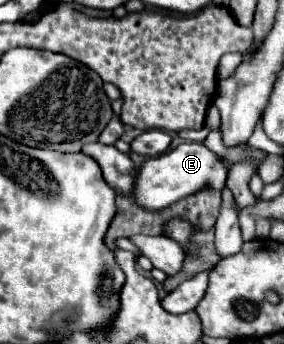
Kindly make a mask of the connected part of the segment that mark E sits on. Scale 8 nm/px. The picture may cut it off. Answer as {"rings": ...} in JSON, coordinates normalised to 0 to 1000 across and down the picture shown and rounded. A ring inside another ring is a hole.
{"rings":[[[641,413],[634,424],[577,442],[570,453],[521,459],[493,483],[479,506],[472,581],[507,610],[563,610],[704,552],[732,552],[732,547],[782,552],[796,500],[803,500],[803,483],[761,442],[732,436],[718,419],[697,419],[697,413]]]}

